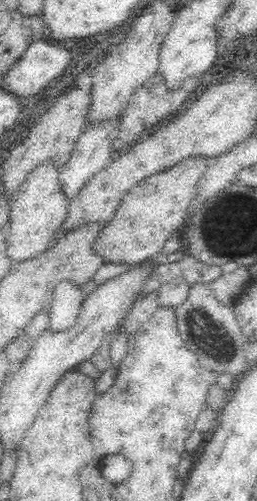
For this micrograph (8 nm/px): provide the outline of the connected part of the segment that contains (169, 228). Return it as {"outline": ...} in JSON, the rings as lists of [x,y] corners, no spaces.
{"outline":[[[187,159],[181,165],[144,177],[131,186],[120,199],[112,218],[103,224],[91,242],[92,255],[97,255],[105,264],[134,266],[146,261],[161,251],[165,241],[177,232],[181,234],[185,217],[190,211],[194,185],[211,159]]]}

